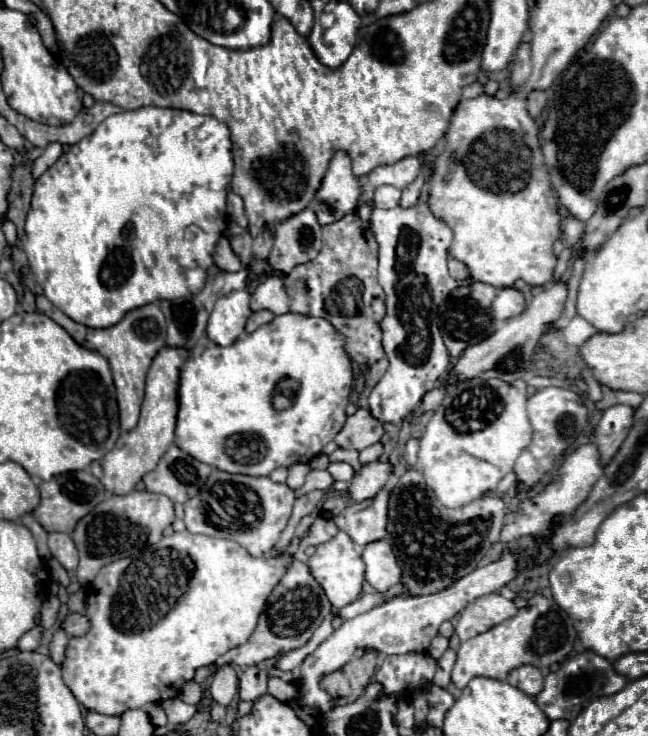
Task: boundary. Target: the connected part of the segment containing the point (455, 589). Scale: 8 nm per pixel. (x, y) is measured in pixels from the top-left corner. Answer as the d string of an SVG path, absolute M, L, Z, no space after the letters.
M507 550L503 552L501 560L477 568L471 574L459 578L449 588L429 594L429 596L395 596L393 600L353 618L341 624L311 656L307 656L301 664L301 676L303 676L303 698L311 698L311 708L319 710L321 714L327 714L335 700L319 688L319 678L323 674L329 674L331 670L339 670L339 666L345 666L359 648L375 648L381 654L407 654L407 652L427 652L431 640L437 636L439 626L445 620L453 620L467 604L471 604L475 598L499 592L505 584L509 584L515 578L515 556Z

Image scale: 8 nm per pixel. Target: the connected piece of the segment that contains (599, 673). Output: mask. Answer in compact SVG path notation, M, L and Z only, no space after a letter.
M585 650L577 656L573 656L571 660L567 658L557 672L551 672L545 678L545 686L543 690L535 696L537 706L547 714L549 720L575 720L579 716L581 710L585 710L595 698L607 696L607 694L615 694L619 692L623 686L627 684L627 678L621 676L615 668L613 662L591 652Z

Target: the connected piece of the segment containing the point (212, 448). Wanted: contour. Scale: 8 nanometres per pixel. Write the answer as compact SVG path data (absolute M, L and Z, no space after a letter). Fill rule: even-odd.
M281 314L275 316L269 324L257 328L255 332L237 338L231 346L209 346L201 352L201 356L189 358L181 368L179 378L179 414L177 414L177 430L175 442L181 450L215 466L219 470L231 474L247 474L247 476L269 476L275 468L289 468L293 464L309 464L315 456L319 456L343 428L345 424L345 408L351 398L353 388L353 368L351 358L345 352L345 336L325 318L313 318L303 314ZM291 380L299 380L299 390L293 394L291 388L285 394L285 408L277 408L275 390L281 382L289 384ZM235 434L255 434L263 446L247 448L249 456L257 456L257 460L243 460L245 448L237 460L237 452L231 454L225 442L229 444Z

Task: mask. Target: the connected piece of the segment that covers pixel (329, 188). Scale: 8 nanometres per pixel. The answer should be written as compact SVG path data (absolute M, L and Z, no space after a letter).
M343 150L335 152L321 180L321 186L313 198L319 224L327 226L355 212L361 194L363 182L359 176L353 174L349 154Z

